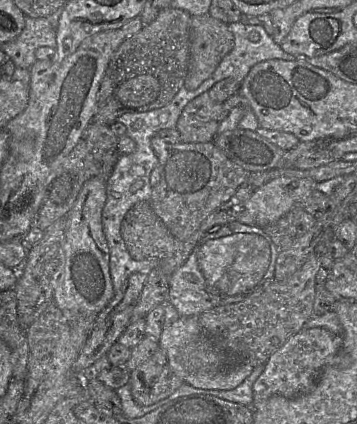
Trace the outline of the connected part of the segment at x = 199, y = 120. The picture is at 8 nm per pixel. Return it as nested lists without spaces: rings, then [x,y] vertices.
[[[204,91],[190,100],[182,110],[176,129],[183,143],[211,142],[224,115],[219,102],[211,101]]]

